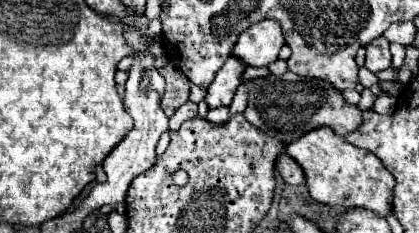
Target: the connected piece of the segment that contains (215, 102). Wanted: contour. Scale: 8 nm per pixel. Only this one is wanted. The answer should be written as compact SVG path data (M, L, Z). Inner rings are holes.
M228 57L228 61L222 65L222 69L216 73L214 81L208 87L206 103L208 107L220 107L230 105L236 87L242 83L242 73L246 69L246 63L242 63L238 57Z

